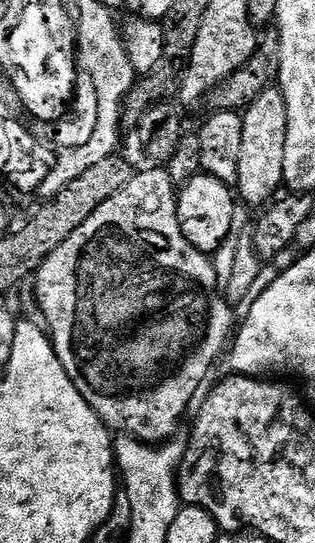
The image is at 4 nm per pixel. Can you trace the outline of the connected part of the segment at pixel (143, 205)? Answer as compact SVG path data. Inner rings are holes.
M150 166L147 172L139 171L132 177L131 180L123 186L116 194L112 194L112 198L108 198L108 202L104 202L96 210L96 214L92 214L92 218L88 218L88 222L84 222L84 226L80 226L80 230L76 230L76 234L69 236L64 242L60 242L60 246L56 246L56 250L52 250L52 254L48 254L48 258L40 267L36 273L36 279L38 279L38 304L42 307L41 319L44 321L45 327L48 329L48 335L53 343L56 354L60 358L60 362L64 366L64 370L68 374L68 378L72 378L72 382L76 386L76 390L80 390L80 394L84 398L84 402L88 402L88 406L92 406L92 410L101 418L102 423L111 430L117 430L118 427L122 427L121 431L127 436L134 436L138 440L144 441L146 444L159 445L173 437L175 433L179 431L178 419L185 414L190 408L190 403L194 400L194 395L202 388L202 383L210 376L210 371L214 368L214 363L218 359L223 359L224 353L227 351L228 345L232 340L232 333L236 328L236 320L234 324L234 312L235 309L226 300L225 295L222 295L217 290L217 276L214 269L214 261L207 253L196 250L188 242L188 238L184 238L184 234L180 230L178 225L178 197L176 195L176 183L169 177L167 169L162 166Z

